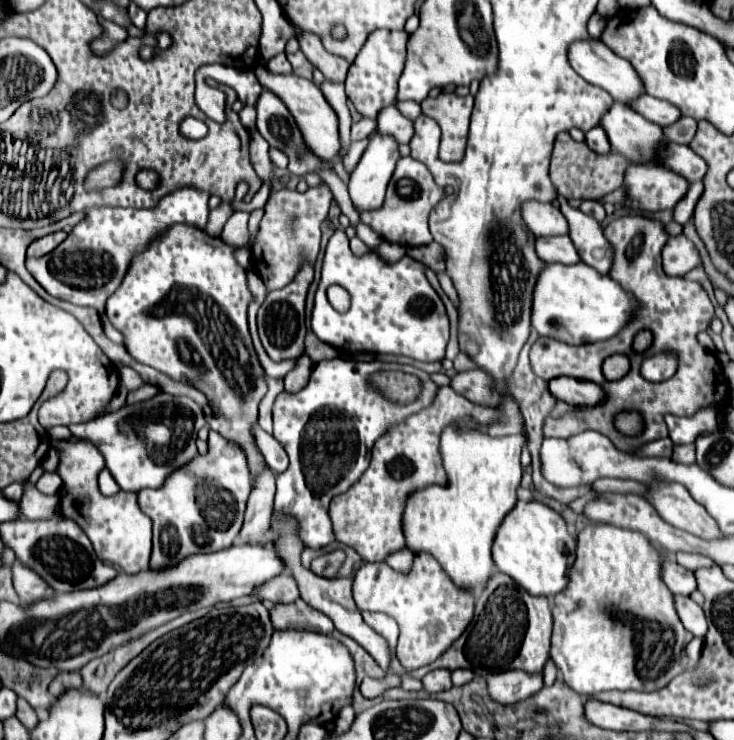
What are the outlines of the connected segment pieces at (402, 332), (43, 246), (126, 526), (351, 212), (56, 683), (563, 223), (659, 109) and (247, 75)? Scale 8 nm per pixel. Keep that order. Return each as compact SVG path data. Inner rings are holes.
M337 229L325 249L311 317L313 333L327 345L349 355L369 351L405 355L417 361L441 361L449 343L449 319L443 301L429 285L423 271L425 265L407 255L395 263L385 261L375 251L357 257L349 249L345 231ZM329 285L341 285L351 295L347 313L339 313L329 305L325 297Z
M55 231L55 233L49 233L49 235L33 241L27 249L27 257L43 257L43 255L51 253L65 237L67 237L65 231Z
M53 441L61 449L61 459L57 473L63 479L61 489L61 513L69 519L75 519L87 537L93 543L93 549L101 561L109 561L119 565L125 573L139 573L149 567L151 555L151 521L141 511L137 503L137 493L117 493L113 497L105 497L97 489L97 475L103 469L105 461L97 447L89 441L65 443Z
M329 171L329 173L319 173L319 177L329 185L329 189L331 189L331 193L333 193L337 205L339 205L341 211L351 219L351 225L355 227L357 221L359 221L359 213L357 213L357 209L353 209L353 203L351 203L349 193L347 193L347 185L345 185L333 171Z
M59 673L51 685L49 685L49 693L55 695L63 695L69 689L81 689L83 687L83 677L79 673Z
M527 201L527 205L521 209L525 223L537 237L553 237L569 233L569 223L555 205Z
M651 95L641 97L641 101L637 101L637 105L633 105L633 109L637 109L643 117L649 117L649 121L653 121L661 127L673 125L675 121L681 119L681 111L675 105L671 105L669 101L651 97Z
M207 65L197 71L197 81L203 81L205 77L213 77L215 81L229 85L237 91L239 101L245 105L255 105L259 95L263 93L263 85L259 83L257 75L251 69L239 69L239 67L225 67L225 65Z

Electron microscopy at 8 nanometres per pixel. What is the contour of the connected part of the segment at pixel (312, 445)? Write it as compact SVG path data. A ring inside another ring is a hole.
M331 359L313 365L311 379L299 393L281 393L273 405L273 437L289 455L289 469L277 475L277 495L273 517L287 515L297 521L297 537L305 547L321 549L335 541L329 503L359 481L369 467L369 449L365 433L387 433L391 427L429 407L437 395L431 375L411 365L381 361ZM399 369L421 379L423 391L411 405L399 407L369 387L367 377L375 371Z

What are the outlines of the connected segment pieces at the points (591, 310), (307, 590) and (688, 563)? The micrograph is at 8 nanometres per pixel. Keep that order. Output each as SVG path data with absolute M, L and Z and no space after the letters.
M585 263L545 265L533 297L533 327L543 337L569 345L585 345L615 337L631 323L637 309L639 301L633 293L621 289L609 275L601 275Z
M289 537L289 541L277 541L277 551L285 557L285 563L287 563L287 567L291 569L291 573L293 573L293 577L295 577L295 581L297 581L297 585L299 585L299 589L301 589L301 599L305 601L305 603L309 603L311 607L315 607L317 611L321 611L321 613L325 613L331 621L333 621L333 625L335 625L335 629L339 629L343 635L349 635L351 639L355 639L369 655L373 655L375 657L375 661L383 667L383 669L387 669L387 665L389 665L389 649L387 649L387 643L385 643L385 639L381 637L381 635L377 635L365 621L363 621L363 617L361 617L361 611L357 609L357 605L355 605L355 601L353 601L353 597L351 597L351 579L325 579L325 577L319 577L319 575L315 575L315 573L311 573L309 569L305 569L305 567L301 567L301 563L299 563L299 555L301 555L301 545L297 545L297 541L293 541L293 537Z
M685 551L677 553L677 563L683 565L685 569L689 569L689 571L697 571L701 567L711 567L713 565L713 561L709 561L709 557L701 555L701 553L685 553Z

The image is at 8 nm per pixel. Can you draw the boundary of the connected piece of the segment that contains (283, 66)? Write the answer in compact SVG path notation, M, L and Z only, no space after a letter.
M281 53L281 55L275 55L273 59L269 59L267 67L269 67L273 73L277 73L277 75L289 75L289 73L293 73L293 69L291 69L291 63L285 59L285 53Z

